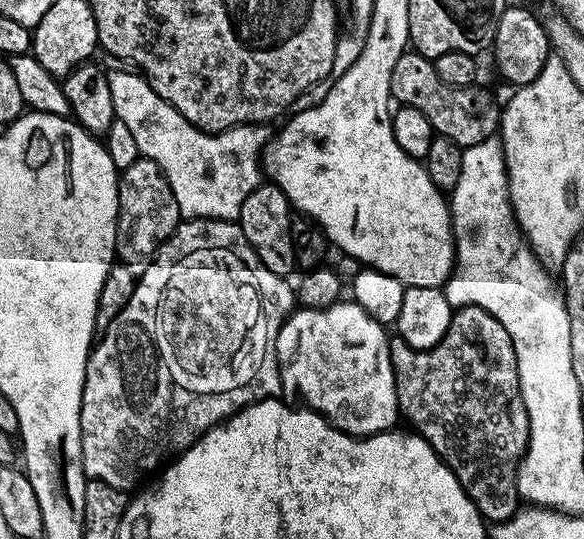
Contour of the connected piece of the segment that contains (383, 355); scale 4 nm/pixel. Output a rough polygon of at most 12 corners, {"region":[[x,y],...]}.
{"region":[[352,302],[301,308],[284,387],[348,436],[399,409],[386,325]]}

